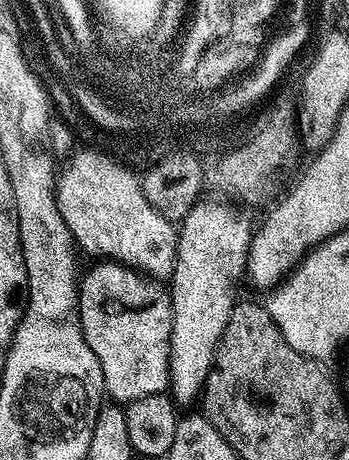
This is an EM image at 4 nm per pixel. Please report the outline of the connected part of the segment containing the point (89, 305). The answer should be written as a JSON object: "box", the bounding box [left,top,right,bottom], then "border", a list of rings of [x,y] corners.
{"box":[79,262,173,406],"border":[[[114,262],[96,264],[99,264],[96,268],[82,273],[79,282],[79,321],[85,334],[85,342],[89,342],[89,350],[93,350],[93,354],[97,354],[97,362],[101,362],[104,393],[112,401],[123,406],[149,394],[166,393],[169,388],[167,353],[171,350],[173,326],[170,291],[162,283],[152,282],[126,264]]]}

